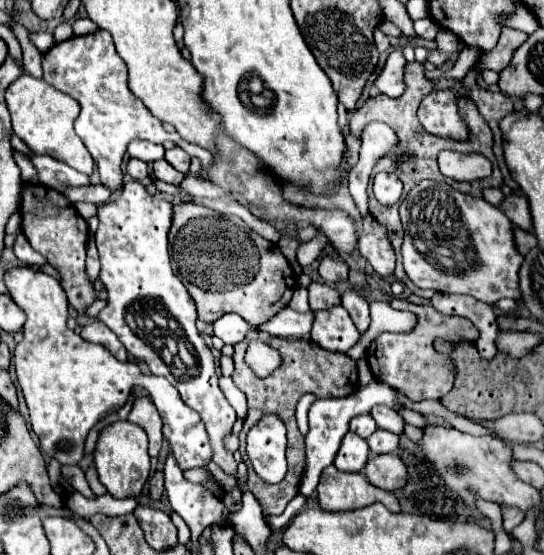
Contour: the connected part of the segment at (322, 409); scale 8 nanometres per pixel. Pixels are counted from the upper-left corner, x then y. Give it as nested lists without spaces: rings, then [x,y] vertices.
[[[372,379],[368,385],[360,385],[350,397],[344,399],[318,399],[312,403],[312,411],[310,411],[310,431],[306,435],[306,471],[300,483],[300,493],[310,497],[316,491],[320,473],[324,467],[332,465],[338,449],[340,449],[340,441],[342,437],[348,433],[348,425],[356,415],[362,413],[370,413],[370,409],[374,405],[386,405],[390,409],[404,409],[404,405],[398,401],[398,395],[394,389],[390,389],[390,385]]]

